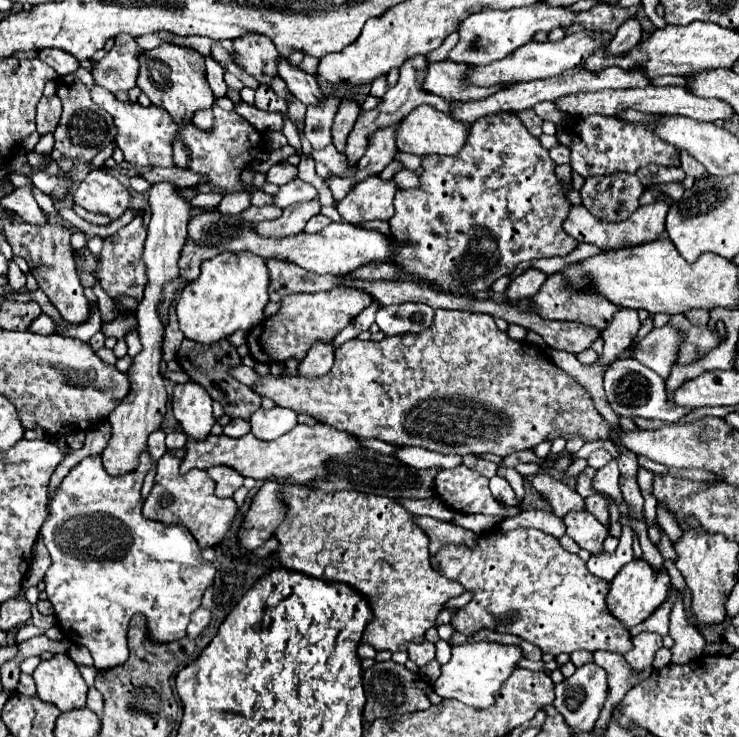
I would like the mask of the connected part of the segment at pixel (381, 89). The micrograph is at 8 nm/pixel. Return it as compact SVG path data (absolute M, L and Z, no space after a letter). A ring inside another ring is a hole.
M382 74L382 76L378 76L378 78L372 82L370 94L372 94L372 96L382 98L382 96L386 94L386 90L388 90L388 78L386 78L386 74Z

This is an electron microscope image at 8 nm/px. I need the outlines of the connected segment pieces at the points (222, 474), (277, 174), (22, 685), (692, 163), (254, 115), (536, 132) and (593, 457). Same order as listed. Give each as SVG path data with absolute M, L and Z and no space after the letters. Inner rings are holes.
M212 466L208 468L208 474L216 482L216 496L220 498L232 496L242 486L242 480L244 480L240 472L226 468L226 466Z
M288 162L274 164L274 166L266 172L266 180L272 182L272 184L278 184L278 186L284 186L284 184L290 182L294 176L296 176L296 166L292 166L292 164L288 164Z
M22 674L20 676L20 682L18 682L18 688L16 688L20 694L26 694L26 696L34 696L36 694L36 684L34 684L34 678L30 674Z
M680 154L680 162L682 162L682 170L686 172L686 178L684 180L694 182L696 178L700 178L706 172L702 168L702 164L698 160L692 160L692 156L688 156L688 154Z
M238 102L234 104L234 110L244 116L250 124L254 124L260 132L268 132L268 130L282 130L284 126L284 116L280 112L266 112L266 110L258 110L256 106L250 106L246 102Z
M522 110L522 112L516 112L516 116L522 120L522 124L526 126L526 130L532 136L540 136L542 134L542 118L534 110Z
M596 450L596 452L592 452L592 454L588 456L588 466L592 466L592 468L602 468L602 466L606 466L610 460L612 460L612 454L610 454L608 450Z

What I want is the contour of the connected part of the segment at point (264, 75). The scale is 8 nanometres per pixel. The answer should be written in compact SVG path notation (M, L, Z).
M246 32L234 40L236 64L240 64L248 74L258 82L270 84L270 78L276 74L276 48L272 40L258 32Z

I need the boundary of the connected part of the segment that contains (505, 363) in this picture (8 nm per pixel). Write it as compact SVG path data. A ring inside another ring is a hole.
M436 310L434 324L430 328L426 328L424 332L420 332L412 346L408 346L404 342L404 336L392 336L392 338L384 338L380 342L358 340L358 338L348 340L340 346L340 350L336 350L334 366L326 376L322 376L318 380L306 380L302 376L276 378L276 376L268 374L268 376L260 378L260 382L254 386L254 390L260 392L260 396L272 398L282 408L296 410L298 414L308 414L308 416L316 418L318 422L324 422L324 424L330 424L334 428L346 430L350 434L356 434L358 438L378 438L378 440L384 440L388 444L420 446L420 448L428 448L428 450L434 450L434 452L440 452L440 454L460 454L460 456L464 456L464 454L492 452L492 454L504 458L512 452L534 448L542 440L556 440L558 436L570 438L574 434L582 434L586 440L612 438L610 432L608 432L608 424L604 424L604 420L600 420L600 414L596 412L596 408L592 408L592 400L588 400L588 392L584 392L584 388L580 388L580 384L576 384L576 380L572 380L566 372L560 372L560 368L556 368L556 364L552 364L552 360L544 352L540 352L538 348L530 346L528 342L512 340L506 332L500 332L496 328L492 316L480 314L480 312L468 312L468 310Z

